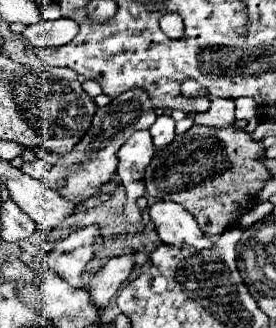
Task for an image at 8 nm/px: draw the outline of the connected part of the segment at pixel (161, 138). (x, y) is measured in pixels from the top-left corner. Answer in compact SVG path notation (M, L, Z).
M159 115L149 131L151 131L155 147L163 149L175 137L175 119L171 115Z

